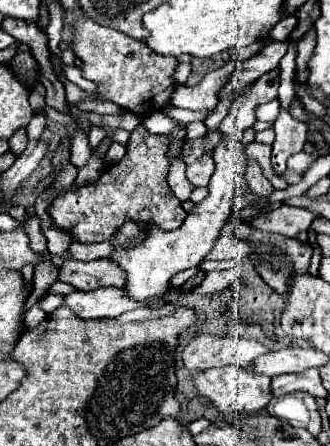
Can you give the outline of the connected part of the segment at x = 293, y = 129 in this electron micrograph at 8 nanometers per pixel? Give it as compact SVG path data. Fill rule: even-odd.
M280 107L280 115L274 123L274 131L276 131L276 139L272 143L272 167L280 175L286 171L286 159L302 151L306 143L308 127L306 123L292 119L292 115L284 111L284 107Z

